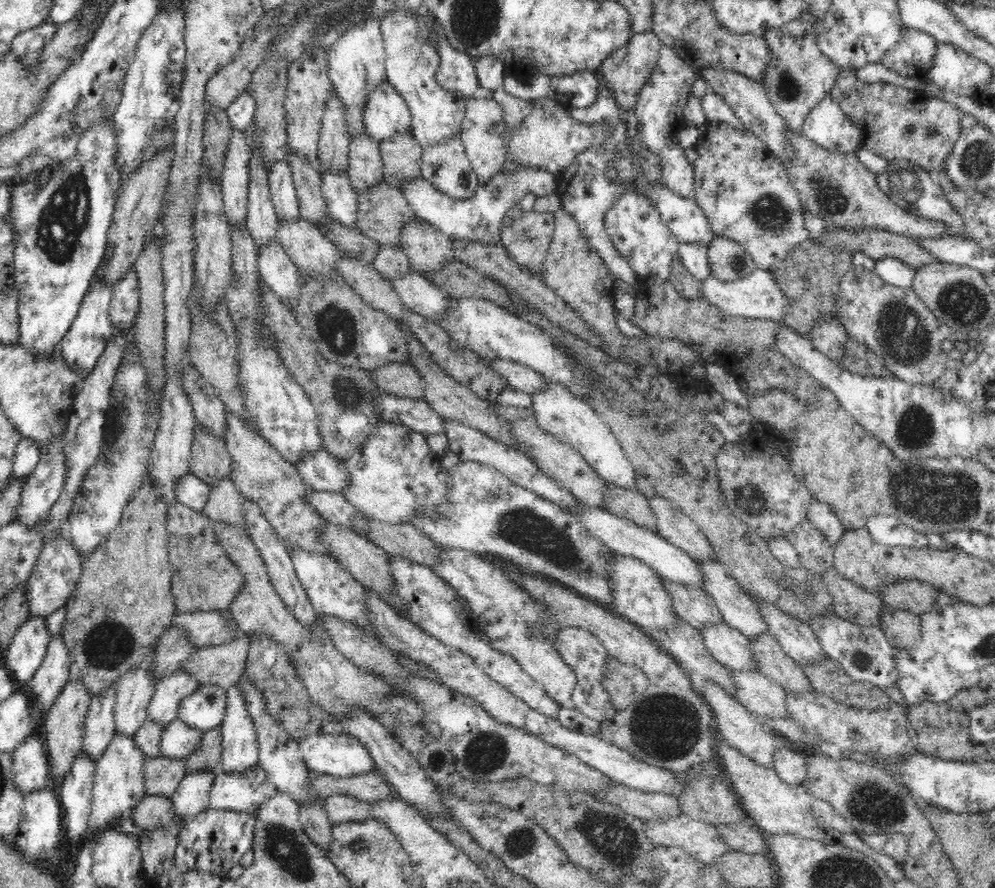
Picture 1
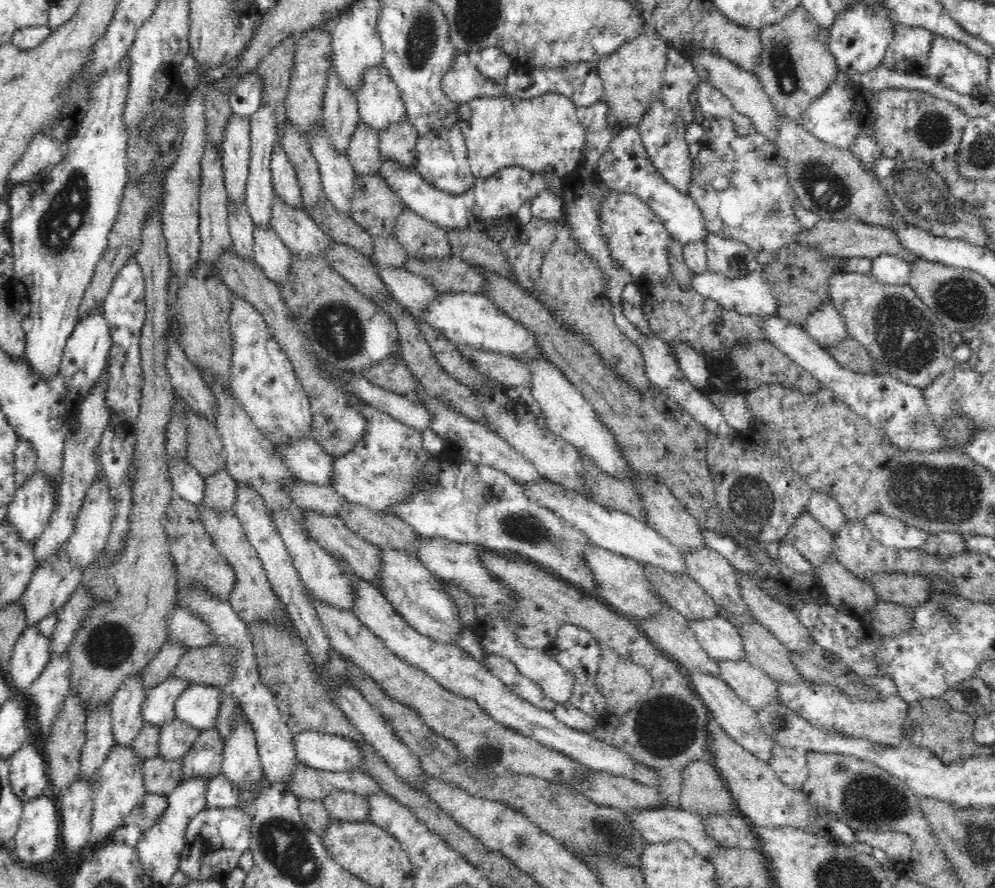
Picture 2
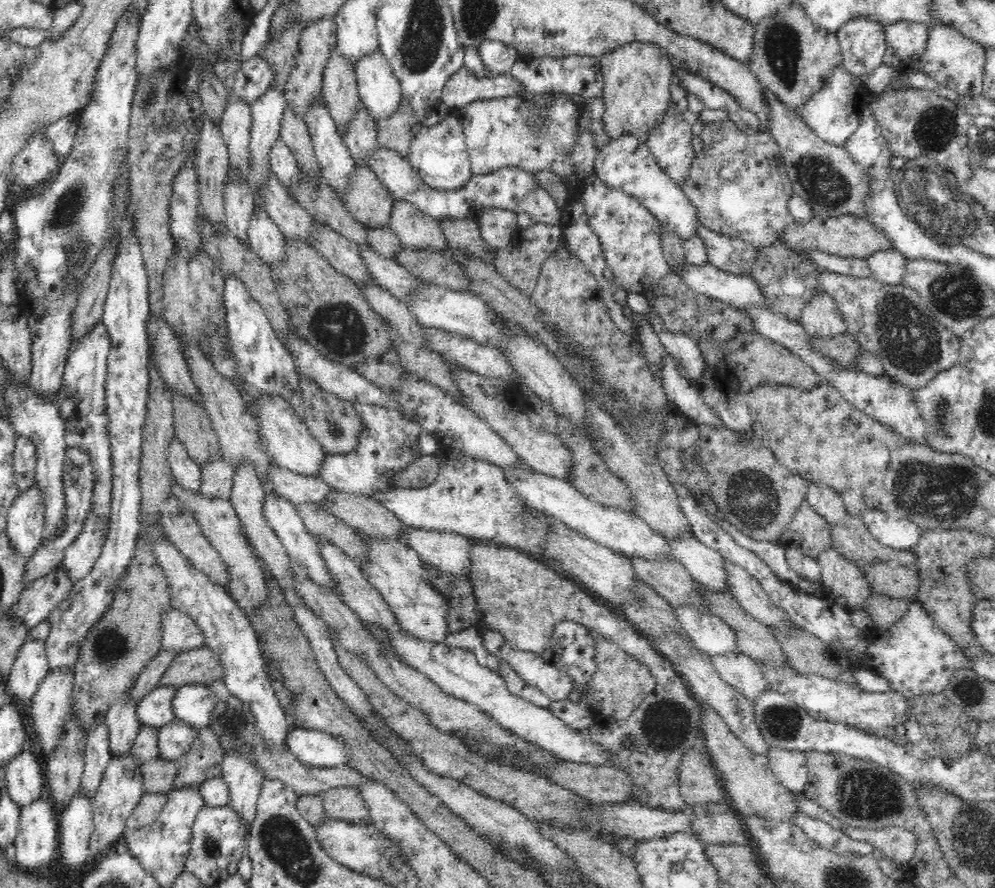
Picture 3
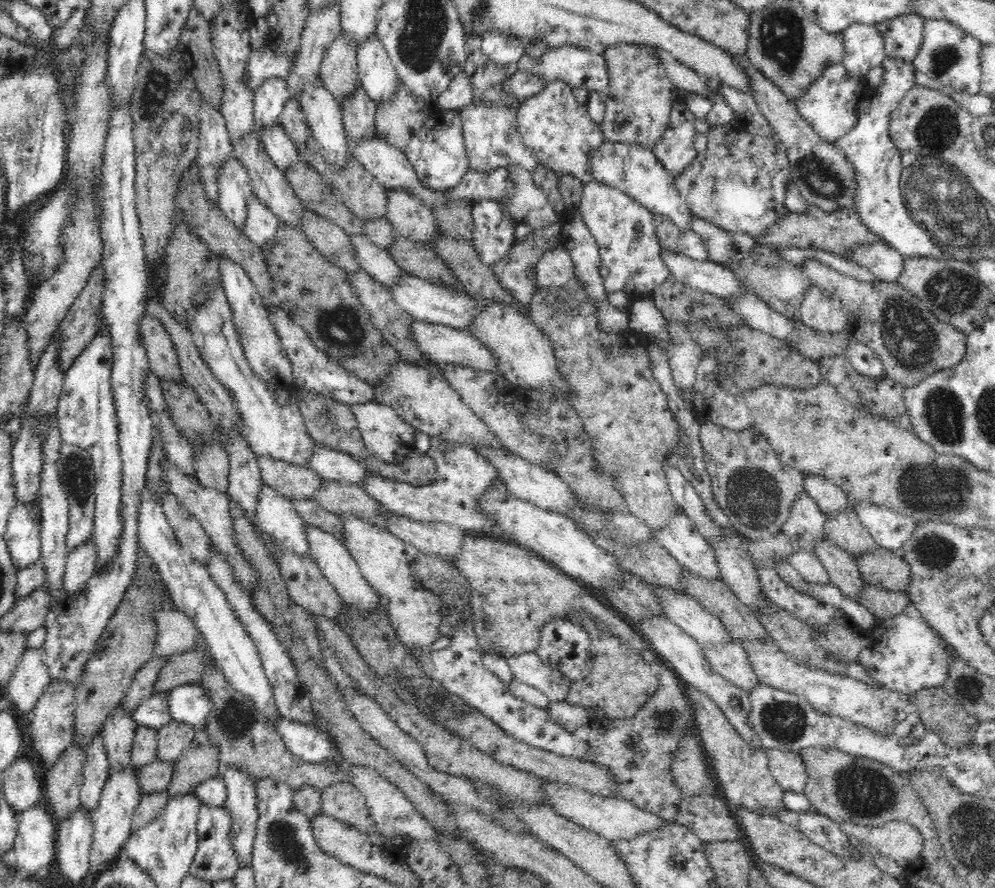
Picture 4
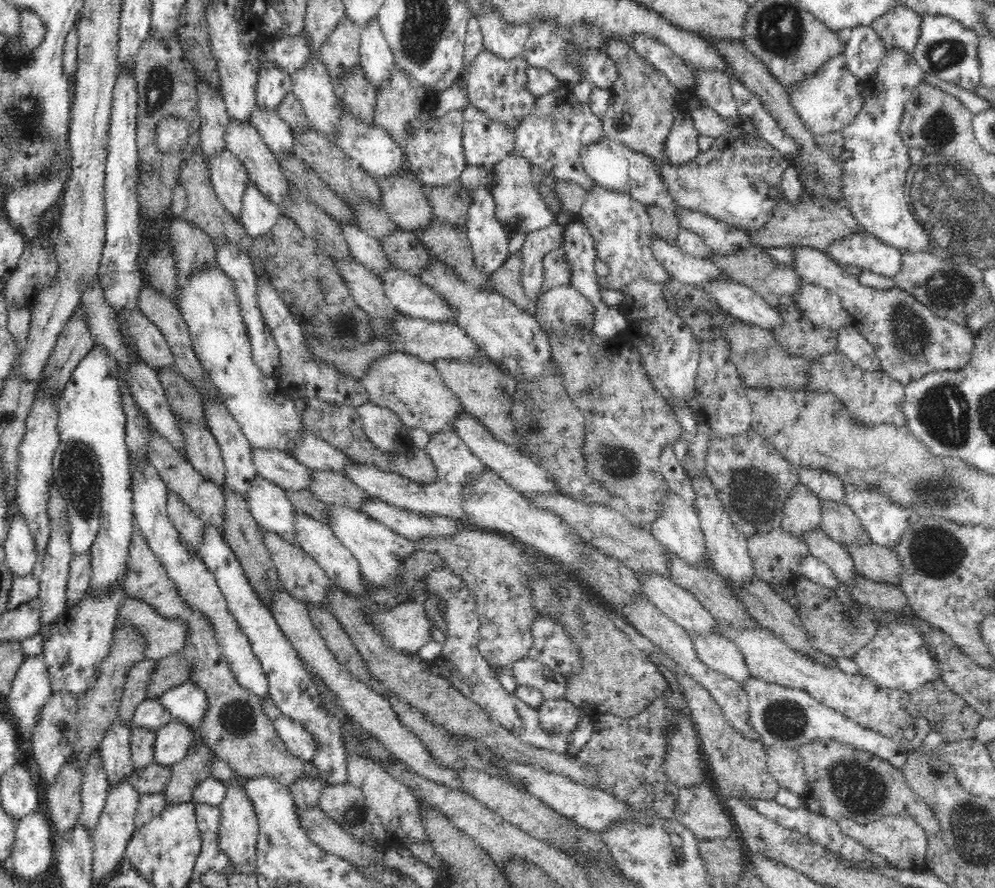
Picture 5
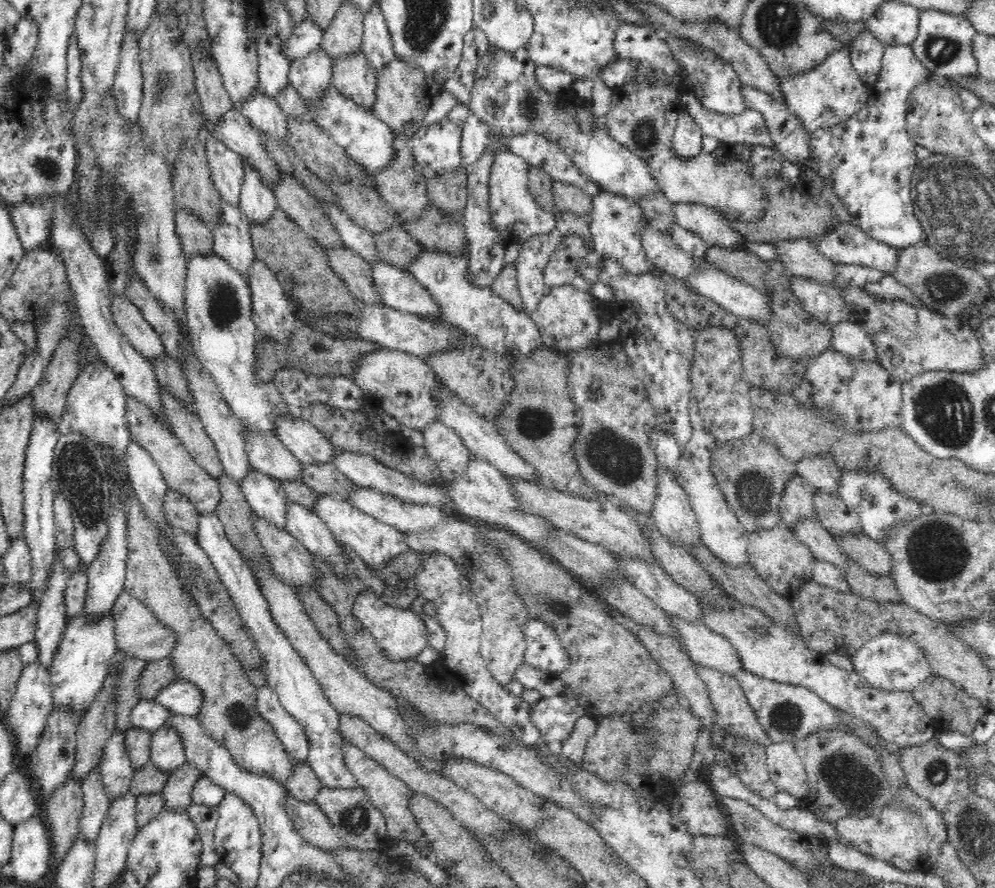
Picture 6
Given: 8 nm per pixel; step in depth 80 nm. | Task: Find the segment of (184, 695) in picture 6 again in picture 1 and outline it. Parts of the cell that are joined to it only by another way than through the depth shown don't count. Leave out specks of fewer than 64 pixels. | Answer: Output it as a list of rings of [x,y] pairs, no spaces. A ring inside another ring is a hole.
[[[214,685],[196,689],[181,701],[178,718],[202,732],[220,727],[227,708],[227,690]]]

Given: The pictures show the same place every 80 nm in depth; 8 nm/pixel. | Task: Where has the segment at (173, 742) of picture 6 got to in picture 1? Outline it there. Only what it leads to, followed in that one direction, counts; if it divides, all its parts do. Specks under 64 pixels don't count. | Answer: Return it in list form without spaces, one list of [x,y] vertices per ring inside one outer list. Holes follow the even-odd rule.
[[[179,718],[173,720],[169,725],[165,725],[162,732],[161,756],[169,759],[187,759],[198,748],[203,733],[201,730],[188,726]]]

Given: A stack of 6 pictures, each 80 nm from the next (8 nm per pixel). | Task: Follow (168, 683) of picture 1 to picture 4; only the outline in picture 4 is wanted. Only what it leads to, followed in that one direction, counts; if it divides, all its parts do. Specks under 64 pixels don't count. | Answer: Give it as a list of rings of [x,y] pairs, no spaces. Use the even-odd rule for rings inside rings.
[[[153,693],[142,700],[140,706],[132,712],[136,724],[151,729],[166,726],[173,718],[168,710],[168,693]]]

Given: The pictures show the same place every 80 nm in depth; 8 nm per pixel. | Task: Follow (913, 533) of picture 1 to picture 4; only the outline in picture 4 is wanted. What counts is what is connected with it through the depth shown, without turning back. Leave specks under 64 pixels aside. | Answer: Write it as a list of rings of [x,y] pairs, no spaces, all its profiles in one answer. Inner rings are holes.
[[[871,500],[856,502],[853,508],[876,543],[895,553],[899,553],[917,527],[917,522],[912,517],[885,506],[876,506]]]

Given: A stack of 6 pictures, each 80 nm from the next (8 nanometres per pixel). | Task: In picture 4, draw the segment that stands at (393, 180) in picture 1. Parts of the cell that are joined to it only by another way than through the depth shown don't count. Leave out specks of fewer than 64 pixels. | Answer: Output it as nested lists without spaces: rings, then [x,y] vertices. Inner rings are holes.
[[[399,82],[396,96],[377,106],[377,137],[402,151],[408,145],[408,140],[414,136],[414,131],[422,128],[428,119],[423,110],[423,102]]]

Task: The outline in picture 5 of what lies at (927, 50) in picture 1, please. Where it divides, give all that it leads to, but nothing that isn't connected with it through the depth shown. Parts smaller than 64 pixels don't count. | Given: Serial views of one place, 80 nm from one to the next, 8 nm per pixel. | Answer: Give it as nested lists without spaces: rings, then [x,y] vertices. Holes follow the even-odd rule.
[[[899,4],[888,14],[876,18],[871,27],[880,35],[885,47],[913,54],[920,38],[923,15]]]

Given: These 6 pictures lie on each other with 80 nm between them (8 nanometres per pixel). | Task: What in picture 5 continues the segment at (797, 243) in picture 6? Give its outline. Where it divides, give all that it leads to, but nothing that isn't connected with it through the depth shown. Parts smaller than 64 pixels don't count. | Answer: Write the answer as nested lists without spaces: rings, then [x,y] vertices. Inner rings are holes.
[[[792,246],[790,249],[794,251],[793,273],[798,273],[804,283],[822,286],[838,294],[853,319],[851,325],[875,348],[882,362],[881,369],[893,380],[906,386],[924,374],[956,370],[970,360],[975,338],[969,328],[936,316],[925,304],[899,287],[877,290],[861,284],[826,252],[809,246]]]

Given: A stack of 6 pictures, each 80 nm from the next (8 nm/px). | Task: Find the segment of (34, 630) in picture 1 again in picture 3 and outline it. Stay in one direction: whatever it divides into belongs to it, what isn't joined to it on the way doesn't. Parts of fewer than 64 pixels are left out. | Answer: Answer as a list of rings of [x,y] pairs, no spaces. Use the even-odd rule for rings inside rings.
[[[29,637],[20,648],[5,684],[13,701],[17,705],[32,701],[38,692],[38,685],[44,680],[49,670],[45,642]]]

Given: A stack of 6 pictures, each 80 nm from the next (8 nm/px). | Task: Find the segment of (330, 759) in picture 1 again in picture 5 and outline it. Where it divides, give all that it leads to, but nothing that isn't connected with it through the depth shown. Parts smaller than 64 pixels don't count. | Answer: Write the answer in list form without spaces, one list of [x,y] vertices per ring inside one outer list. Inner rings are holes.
[[[269,696],[262,701],[264,713],[272,720],[277,733],[287,749],[299,760],[311,762],[318,754],[318,741],[314,735],[306,730],[300,722],[282,714],[280,709],[274,705],[272,697]]]

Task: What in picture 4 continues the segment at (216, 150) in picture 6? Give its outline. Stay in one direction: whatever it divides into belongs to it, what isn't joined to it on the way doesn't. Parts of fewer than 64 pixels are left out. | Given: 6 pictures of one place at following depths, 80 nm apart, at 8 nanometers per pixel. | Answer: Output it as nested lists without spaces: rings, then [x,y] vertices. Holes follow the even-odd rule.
[[[235,157],[228,158],[217,175],[219,207],[228,221],[243,231],[248,204],[255,194],[246,168]]]

